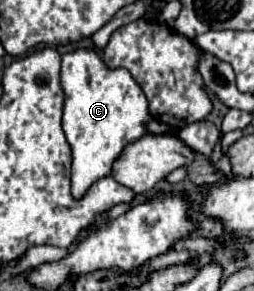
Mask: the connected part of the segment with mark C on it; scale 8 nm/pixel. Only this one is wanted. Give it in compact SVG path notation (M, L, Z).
M74 50L70 54L62 56L62 76L60 84L66 94L64 102L64 118L62 118L62 128L66 134L66 140L72 148L72 196L80 200L88 188L98 182L100 178L112 176L112 164L118 160L122 154L122 148L126 144L132 144L134 140L140 140L146 136L146 124L150 124L152 116L148 110L148 100L142 92L142 88L134 82L128 70L118 68L118 70L108 70L98 52L94 50Z

